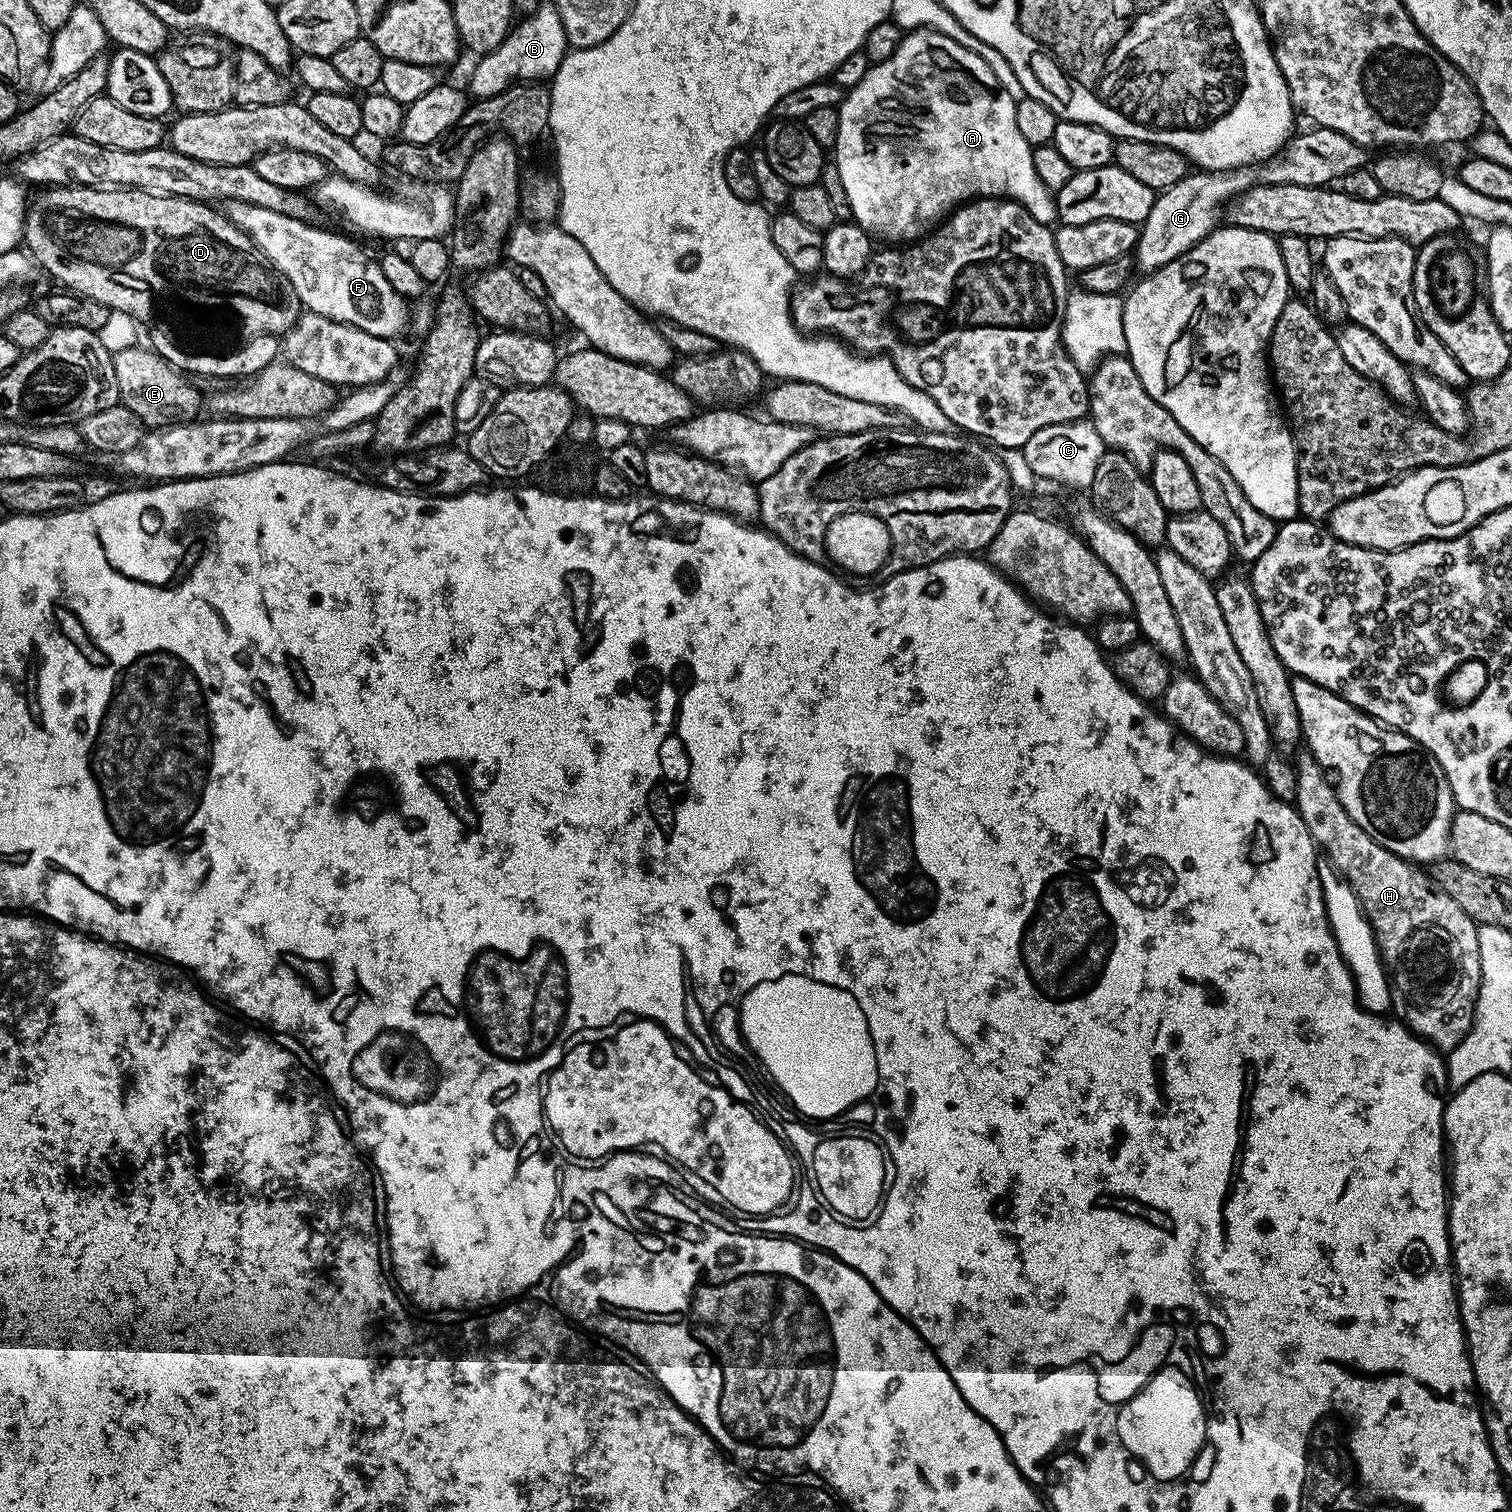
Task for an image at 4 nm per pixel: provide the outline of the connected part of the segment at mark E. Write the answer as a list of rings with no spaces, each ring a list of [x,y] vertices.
[[[137,346],[122,350],[113,355],[112,361],[114,378],[118,378],[120,403],[134,410],[144,425],[182,424],[195,421],[201,415],[202,396],[200,400],[199,390],[188,381],[191,379],[180,369],[172,367],[167,360],[163,360],[151,347]]]

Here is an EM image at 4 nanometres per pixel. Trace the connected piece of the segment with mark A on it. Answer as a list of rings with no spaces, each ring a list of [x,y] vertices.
[[[915,28],[905,31],[900,38],[898,50],[886,58],[886,62],[872,64],[866,78],[858,82],[858,86],[847,89],[846,95],[840,101],[840,121],[838,122],[838,142],[834,149],[834,162],[838,166],[838,174],[842,174],[842,186],[846,190],[848,210],[851,219],[865,228],[868,235],[877,241],[884,242],[916,242],[929,235],[953,210],[977,198],[1007,198],[1021,204],[1038,222],[1052,226],[1057,223],[1056,197],[1048,191],[1047,186],[1038,178],[1038,170],[1034,170],[1032,161],[1033,145],[1018,134],[1016,121],[1016,100],[1007,95],[998,81],[992,64],[984,61],[981,53],[962,46],[954,38],[932,28]]]

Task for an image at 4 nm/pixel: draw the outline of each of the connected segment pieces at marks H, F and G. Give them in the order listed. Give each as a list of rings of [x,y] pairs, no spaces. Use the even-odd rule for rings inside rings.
[[[1301,751],[1296,758],[1296,813],[1302,822],[1306,822],[1306,830],[1310,830],[1317,849],[1328,857],[1337,875],[1352,887],[1364,916],[1375,932],[1377,947],[1392,948],[1392,952],[1396,952],[1396,948],[1400,948],[1400,940],[1404,940],[1404,932],[1408,932],[1408,928],[1416,928],[1416,924],[1444,924],[1444,928],[1456,936],[1456,944],[1460,944],[1460,952],[1464,952],[1464,988],[1460,988],[1460,996],[1452,1000],[1452,1028],[1444,1024],[1440,1032],[1428,1032],[1428,1043],[1433,1048],[1444,1054],[1451,1052],[1472,1028],[1480,982],[1478,925],[1454,899],[1437,890],[1419,867],[1401,856],[1395,856],[1386,850],[1386,846],[1378,846],[1378,842],[1374,842],[1374,838],[1370,838],[1370,834],[1366,834],[1366,830],[1362,830],[1362,826],[1358,826],[1358,822],[1346,814],[1336,793],[1335,783],[1311,752]]]
[[[230,200],[226,208],[228,221],[254,241],[261,256],[286,284],[288,279],[291,295],[307,311],[386,340],[396,338],[404,324],[406,328],[405,297],[399,296],[394,286],[386,282],[379,263],[371,260],[351,240],[351,235],[327,232],[324,228],[306,224],[305,219],[266,210],[264,206],[254,206],[250,202]]]
[[[1319,126],[1309,129],[1309,132],[1304,132],[1301,136],[1293,135],[1276,155],[1255,167],[1234,168],[1230,172],[1196,170],[1183,176],[1174,186],[1163,189],[1157,195],[1154,206],[1150,206],[1150,214],[1139,225],[1134,249],[1135,267],[1139,271],[1141,268],[1141,273],[1151,274],[1198,246],[1198,242],[1216,231],[1222,220],[1222,209],[1228,201],[1242,195],[1256,183],[1322,188],[1333,182],[1343,181],[1346,174],[1369,163],[1370,156],[1364,145],[1346,138],[1346,134],[1338,134],[1338,130]]]

